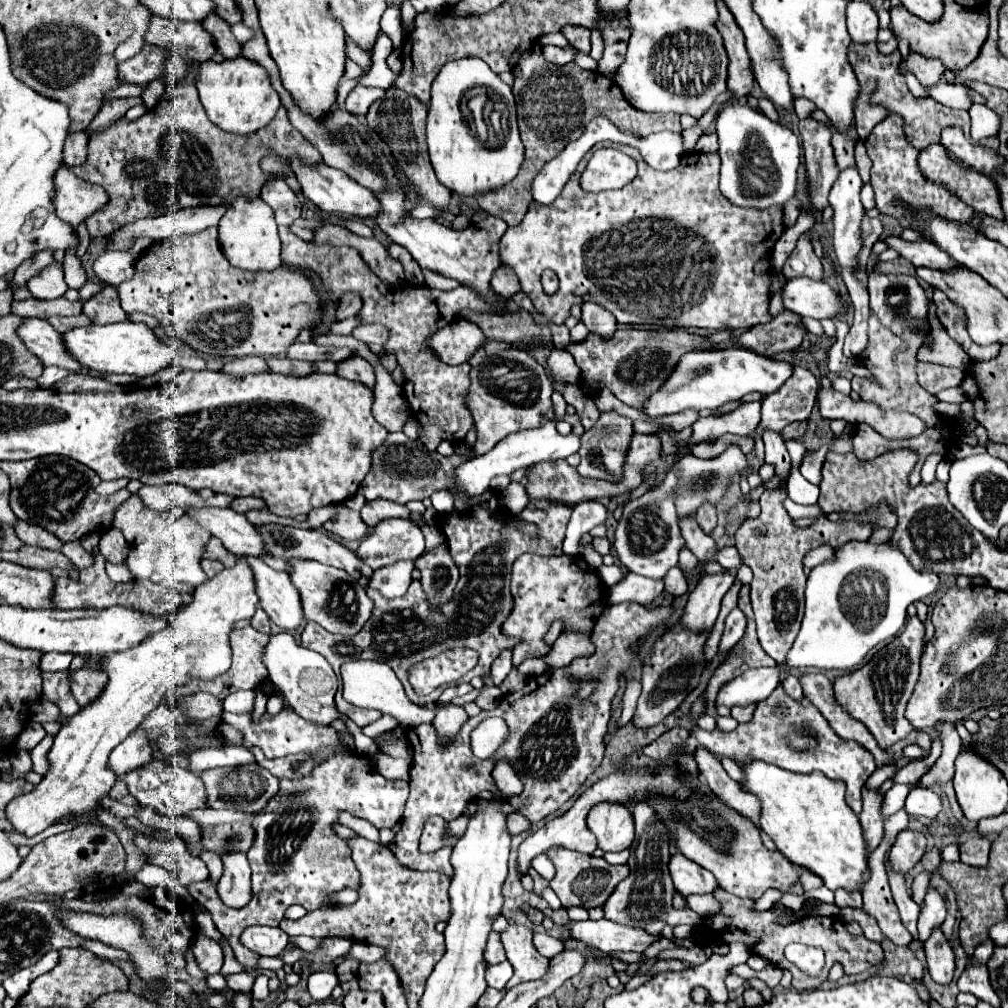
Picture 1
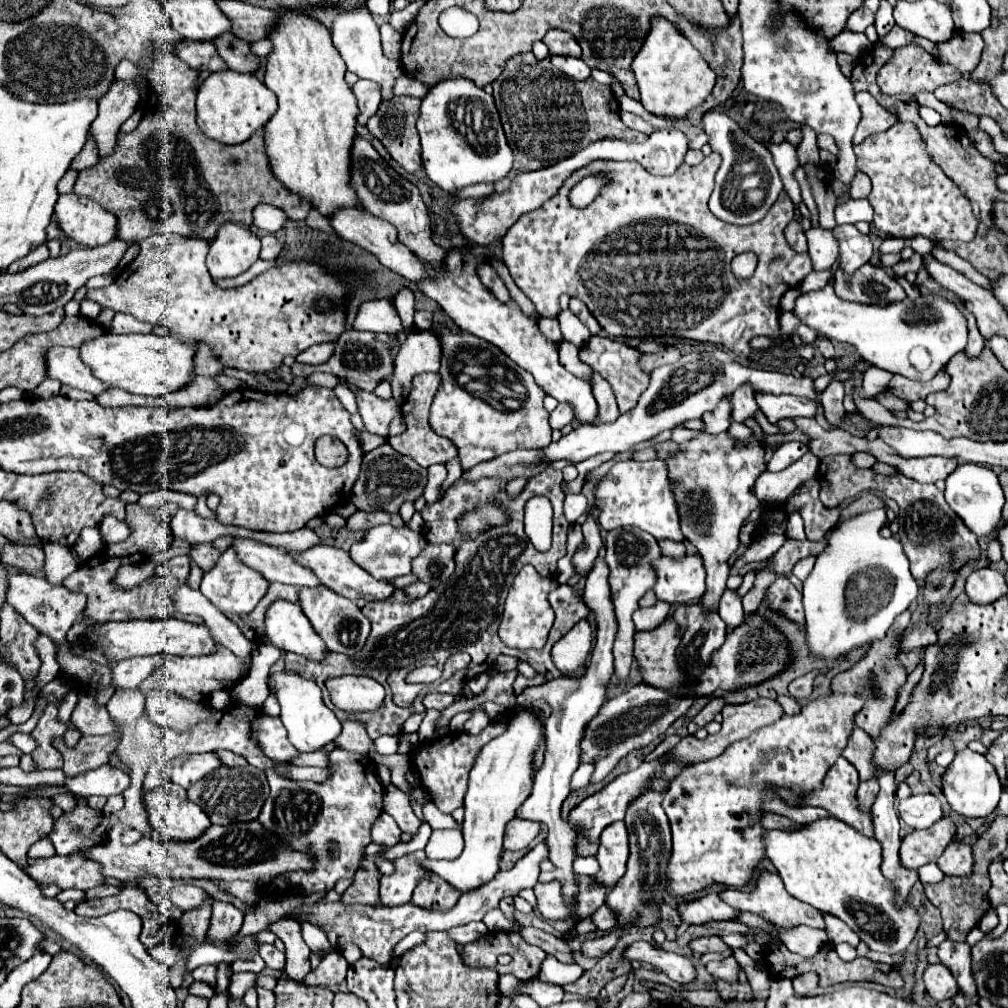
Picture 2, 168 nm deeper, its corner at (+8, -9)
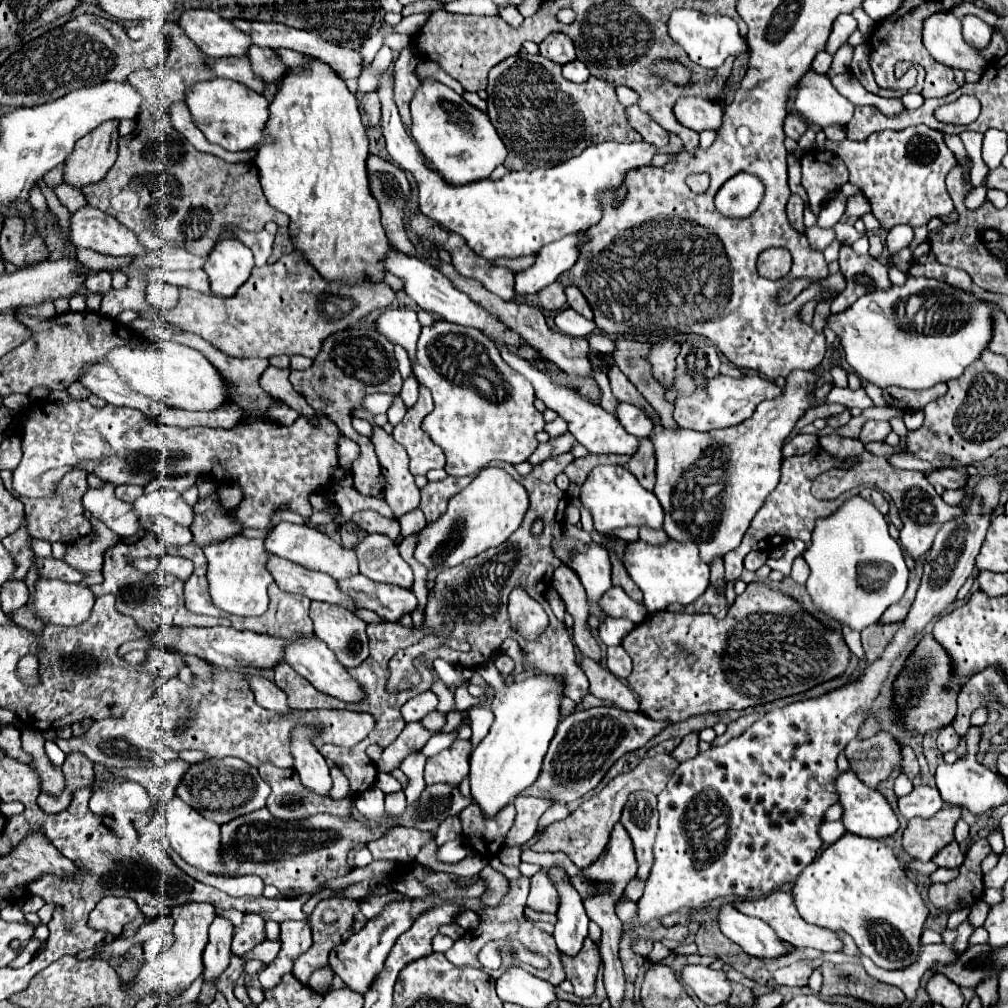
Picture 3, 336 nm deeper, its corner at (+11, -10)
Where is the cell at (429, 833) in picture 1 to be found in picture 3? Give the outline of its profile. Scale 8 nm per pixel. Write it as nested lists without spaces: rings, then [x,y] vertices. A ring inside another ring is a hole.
[[[397,791],[397,793],[391,793],[385,797],[385,811],[391,813],[391,815],[399,815],[403,813],[405,809],[405,793],[403,791]]]

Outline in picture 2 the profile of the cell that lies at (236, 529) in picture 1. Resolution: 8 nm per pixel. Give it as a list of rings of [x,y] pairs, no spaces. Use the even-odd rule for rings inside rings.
[[[234,538],[232,546],[238,560],[256,572],[262,572],[262,576],[268,582],[282,582],[292,586],[320,586],[320,580],[310,572],[308,568],[296,564],[286,552],[280,552],[274,546],[262,544],[252,538]]]

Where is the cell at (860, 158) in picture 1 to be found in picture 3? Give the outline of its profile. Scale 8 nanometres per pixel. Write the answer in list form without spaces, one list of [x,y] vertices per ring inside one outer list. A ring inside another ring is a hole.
[[[855,195],[855,197],[849,197],[847,201],[847,211],[845,215],[853,215],[853,217],[863,217],[865,213],[871,213],[871,207],[869,207],[869,201],[865,195]]]

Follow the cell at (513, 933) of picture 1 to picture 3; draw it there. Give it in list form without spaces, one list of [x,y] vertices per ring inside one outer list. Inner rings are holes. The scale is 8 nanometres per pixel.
[[[491,941],[487,943],[481,951],[479,951],[479,961],[485,969],[499,969],[501,967],[501,955],[497,953],[497,947],[503,945],[503,943],[497,943],[497,941]]]

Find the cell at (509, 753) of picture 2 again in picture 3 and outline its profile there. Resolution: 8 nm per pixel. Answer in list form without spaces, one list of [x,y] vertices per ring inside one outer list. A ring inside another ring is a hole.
[[[493,661],[477,667],[477,673],[495,693],[491,701],[495,721],[487,737],[473,751],[469,779],[473,801],[481,805],[487,817],[493,817],[523,789],[535,783],[549,741],[553,739],[561,719],[561,699],[565,697],[565,685],[559,677],[549,673],[535,673],[535,677],[507,685]]]

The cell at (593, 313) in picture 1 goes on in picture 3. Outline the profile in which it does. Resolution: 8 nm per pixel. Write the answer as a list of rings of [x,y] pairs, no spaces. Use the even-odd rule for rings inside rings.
[[[569,285],[569,287],[565,289],[565,293],[567,293],[567,301],[569,301],[571,309],[575,309],[577,313],[581,313],[581,315],[587,317],[587,319],[593,319],[593,311],[591,311],[587,299],[583,297],[583,293],[581,293],[575,285]]]

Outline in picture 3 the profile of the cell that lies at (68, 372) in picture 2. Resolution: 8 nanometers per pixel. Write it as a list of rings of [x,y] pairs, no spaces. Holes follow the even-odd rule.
[[[95,365],[87,377],[81,381],[93,395],[105,399],[111,405],[119,407],[133,407],[139,409],[147,417],[159,417],[161,413],[169,411],[167,405],[155,401],[151,397],[143,397],[141,393],[133,391],[109,365]]]

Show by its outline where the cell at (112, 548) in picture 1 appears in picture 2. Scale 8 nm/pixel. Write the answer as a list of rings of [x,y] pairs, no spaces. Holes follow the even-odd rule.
[[[106,516],[100,524],[100,534],[104,544],[118,544],[126,540],[126,536],[130,534],[130,528],[126,526],[124,520],[114,520],[112,516]]]

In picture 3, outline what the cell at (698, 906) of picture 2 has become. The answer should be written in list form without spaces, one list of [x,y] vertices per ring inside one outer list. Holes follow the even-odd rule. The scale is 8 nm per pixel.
[[[725,905],[719,911],[717,919],[719,919],[719,927],[721,927],[723,935],[729,941],[737,943],[747,955],[765,957],[765,959],[775,959],[775,957],[787,955],[787,947],[783,945],[783,941],[761,919],[747,917],[731,905]]]

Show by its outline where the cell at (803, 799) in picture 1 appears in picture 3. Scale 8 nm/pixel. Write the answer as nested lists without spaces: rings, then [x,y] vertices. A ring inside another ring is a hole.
[[[845,833],[837,843],[829,845],[819,859],[815,859],[807,869],[803,869],[803,873],[795,881],[793,899],[799,909],[799,915],[807,923],[819,925],[829,931],[845,931],[853,937],[861,953],[867,955],[877,967],[905,969],[913,965],[919,957],[921,933],[929,917],[929,909],[893,849],[879,839],[865,839],[859,835]]]

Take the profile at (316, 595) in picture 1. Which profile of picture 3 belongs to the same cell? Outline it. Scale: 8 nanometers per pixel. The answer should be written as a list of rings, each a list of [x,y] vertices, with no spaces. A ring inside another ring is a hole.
[[[313,601],[311,619],[315,625],[315,635],[337,655],[343,667],[357,667],[369,657],[365,621],[351,617],[347,609]]]

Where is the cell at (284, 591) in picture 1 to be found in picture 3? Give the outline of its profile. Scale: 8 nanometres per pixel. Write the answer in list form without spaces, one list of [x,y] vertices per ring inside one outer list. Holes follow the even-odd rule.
[[[297,639],[297,641],[287,641],[285,647],[285,661],[297,671],[301,673],[317,691],[331,695],[343,703],[359,703],[365,699],[365,691],[361,689],[361,685],[347,673],[347,669],[337,661],[335,653],[331,653],[331,649],[327,645],[323,645],[323,641],[315,639]]]

